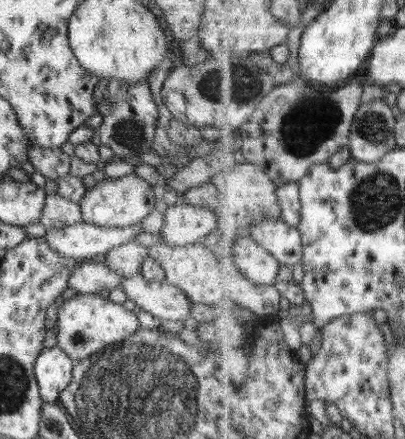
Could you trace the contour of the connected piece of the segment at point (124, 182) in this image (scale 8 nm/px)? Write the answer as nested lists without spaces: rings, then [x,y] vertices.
[[[133,172],[116,179],[105,177],[91,190],[86,191],[79,206],[83,222],[100,227],[120,228],[141,223],[147,214],[156,210],[155,201],[153,185]]]

